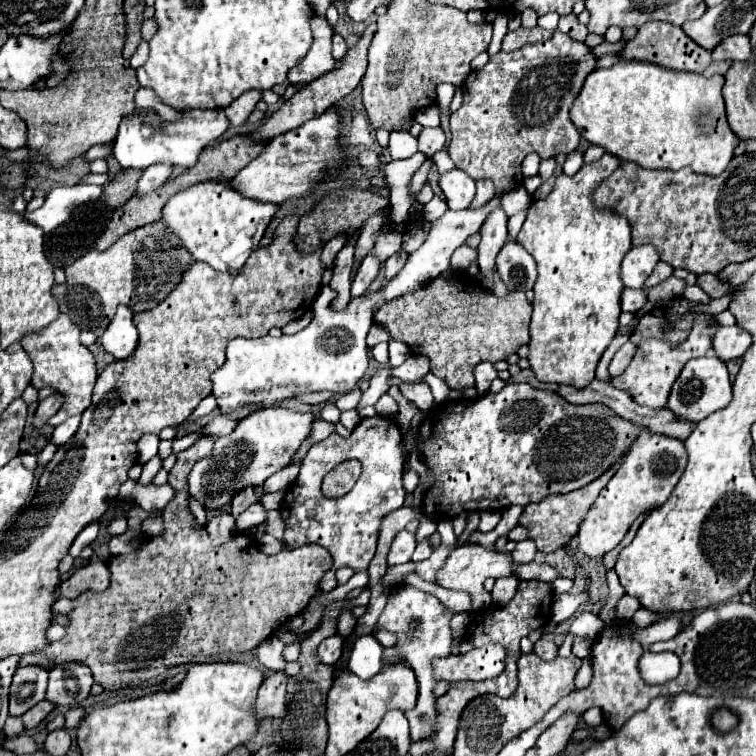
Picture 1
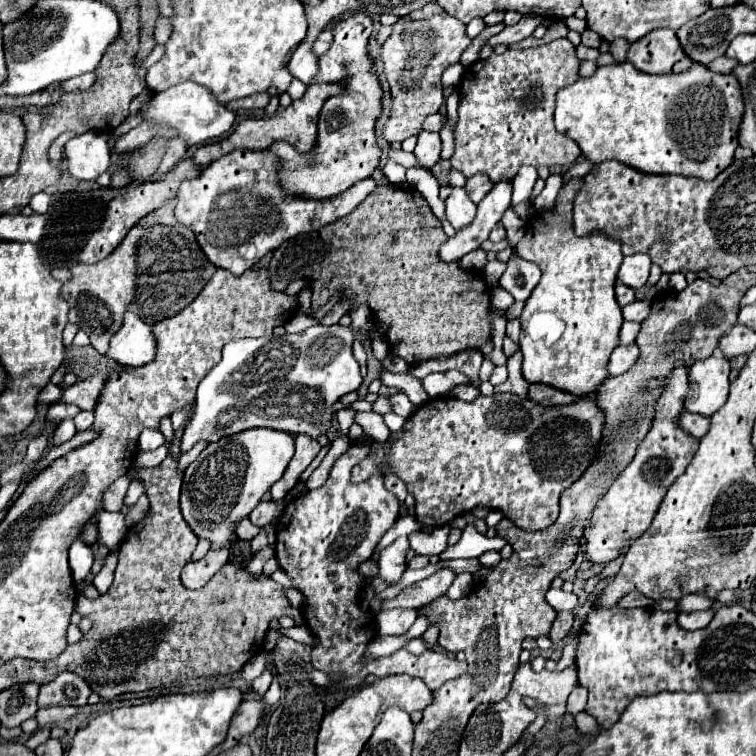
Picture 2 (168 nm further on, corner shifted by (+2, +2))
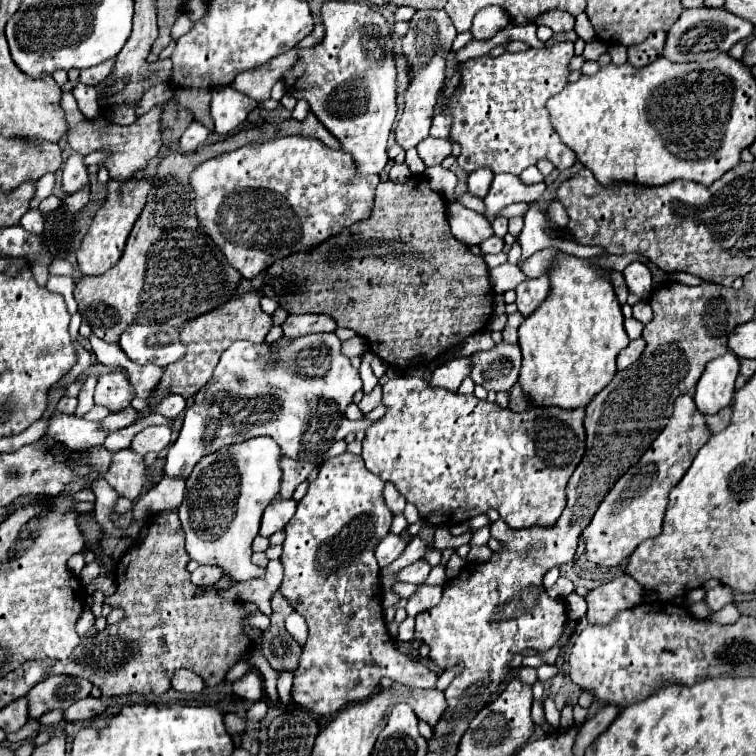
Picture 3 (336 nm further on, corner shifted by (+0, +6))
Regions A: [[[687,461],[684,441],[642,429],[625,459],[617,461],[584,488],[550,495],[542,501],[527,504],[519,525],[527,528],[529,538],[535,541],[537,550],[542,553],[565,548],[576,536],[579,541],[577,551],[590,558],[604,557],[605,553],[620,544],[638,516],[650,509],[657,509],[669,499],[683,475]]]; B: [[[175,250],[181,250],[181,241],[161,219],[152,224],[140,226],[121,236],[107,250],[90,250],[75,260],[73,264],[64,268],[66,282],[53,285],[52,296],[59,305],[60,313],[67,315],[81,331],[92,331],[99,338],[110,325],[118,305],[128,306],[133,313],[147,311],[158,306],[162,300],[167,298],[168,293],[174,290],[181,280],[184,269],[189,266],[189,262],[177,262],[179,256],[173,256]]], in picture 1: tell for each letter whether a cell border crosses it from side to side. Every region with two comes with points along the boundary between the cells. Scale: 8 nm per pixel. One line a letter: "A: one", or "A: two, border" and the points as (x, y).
A: two, border (622, 461), (586, 510), (578, 525), (576, 535)
B: one

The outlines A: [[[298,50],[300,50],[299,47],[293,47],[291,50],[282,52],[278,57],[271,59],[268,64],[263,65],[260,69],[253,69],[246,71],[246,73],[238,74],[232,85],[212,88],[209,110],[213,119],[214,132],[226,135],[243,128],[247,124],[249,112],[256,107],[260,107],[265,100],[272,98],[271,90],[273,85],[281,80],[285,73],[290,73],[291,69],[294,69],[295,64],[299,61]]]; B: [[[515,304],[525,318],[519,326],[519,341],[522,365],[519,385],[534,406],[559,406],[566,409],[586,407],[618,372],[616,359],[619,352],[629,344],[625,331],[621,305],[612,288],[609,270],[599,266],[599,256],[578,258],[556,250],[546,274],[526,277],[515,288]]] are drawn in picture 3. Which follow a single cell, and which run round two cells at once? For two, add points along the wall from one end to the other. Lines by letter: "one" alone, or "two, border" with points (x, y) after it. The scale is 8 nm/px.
A: two, border (231, 85), (246, 95), (260, 104)
B: two, border (546, 274), (549, 283), (546, 296), (525, 317)

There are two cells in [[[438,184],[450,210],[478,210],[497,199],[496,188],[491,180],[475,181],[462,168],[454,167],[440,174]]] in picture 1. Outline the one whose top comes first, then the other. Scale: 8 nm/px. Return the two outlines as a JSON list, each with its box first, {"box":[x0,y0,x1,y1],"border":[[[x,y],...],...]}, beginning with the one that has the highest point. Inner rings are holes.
[{"box":[438,168,476,210],"border":[[[456,168],[440,174],[438,184],[445,194],[450,210],[469,209],[476,193],[476,181],[462,168]]]},{"box":[469,180,497,210],"border":[[[478,180],[476,181],[476,193],[473,197],[473,201],[471,201],[469,209],[478,210],[493,199],[497,199],[497,197],[496,188],[491,183],[491,180]]]}]

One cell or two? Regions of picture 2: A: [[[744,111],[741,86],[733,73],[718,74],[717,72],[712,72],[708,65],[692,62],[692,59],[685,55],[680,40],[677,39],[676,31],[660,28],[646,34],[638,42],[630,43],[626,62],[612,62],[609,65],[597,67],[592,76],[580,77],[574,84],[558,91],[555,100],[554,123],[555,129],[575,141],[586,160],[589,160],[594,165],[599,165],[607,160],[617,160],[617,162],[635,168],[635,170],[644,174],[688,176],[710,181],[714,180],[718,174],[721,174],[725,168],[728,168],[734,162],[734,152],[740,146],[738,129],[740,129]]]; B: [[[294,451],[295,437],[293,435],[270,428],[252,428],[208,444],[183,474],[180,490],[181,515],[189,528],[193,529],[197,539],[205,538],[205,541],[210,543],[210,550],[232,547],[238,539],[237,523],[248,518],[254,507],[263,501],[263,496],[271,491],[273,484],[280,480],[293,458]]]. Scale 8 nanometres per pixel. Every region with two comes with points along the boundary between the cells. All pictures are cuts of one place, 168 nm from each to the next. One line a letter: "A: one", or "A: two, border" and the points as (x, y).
A: two, border (626, 61), (647, 73), (680, 72), (694, 63)
B: one

